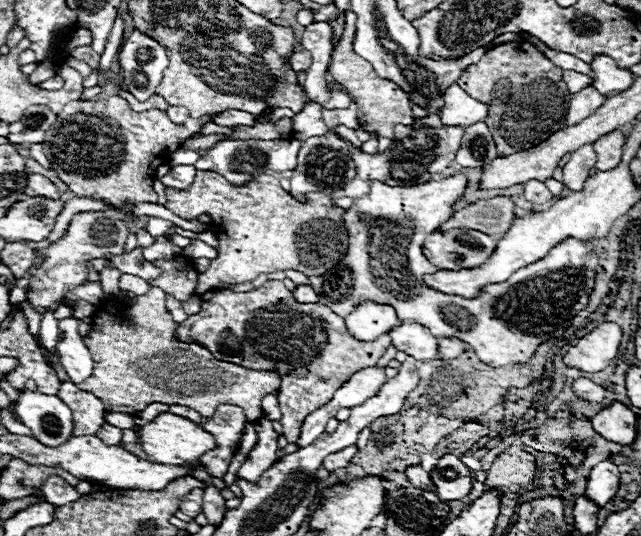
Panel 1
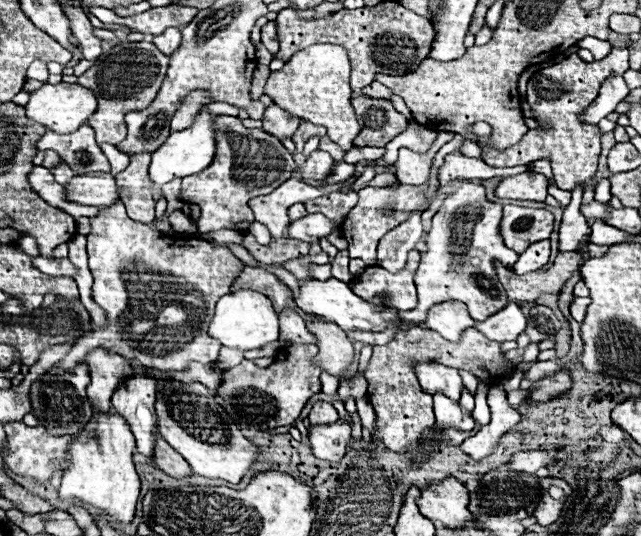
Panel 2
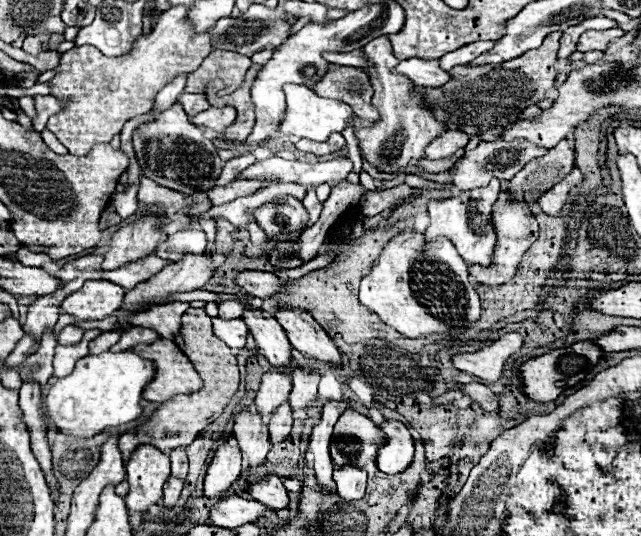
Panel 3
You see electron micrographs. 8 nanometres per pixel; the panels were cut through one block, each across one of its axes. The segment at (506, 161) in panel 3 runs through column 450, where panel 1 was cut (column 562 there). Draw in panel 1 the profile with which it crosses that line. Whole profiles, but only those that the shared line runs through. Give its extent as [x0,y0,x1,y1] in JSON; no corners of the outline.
[562,144,596,192]

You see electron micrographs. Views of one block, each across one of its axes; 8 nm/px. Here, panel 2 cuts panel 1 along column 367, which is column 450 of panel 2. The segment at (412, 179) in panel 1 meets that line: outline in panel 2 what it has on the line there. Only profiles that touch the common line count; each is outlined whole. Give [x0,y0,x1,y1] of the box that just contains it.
[438,152,529,186]

